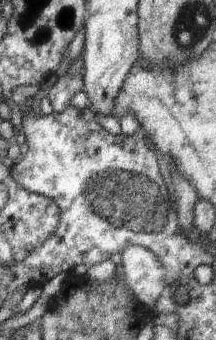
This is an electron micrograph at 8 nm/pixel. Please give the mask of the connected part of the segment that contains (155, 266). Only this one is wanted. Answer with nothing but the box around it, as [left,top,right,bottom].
[122,245,165,309]

